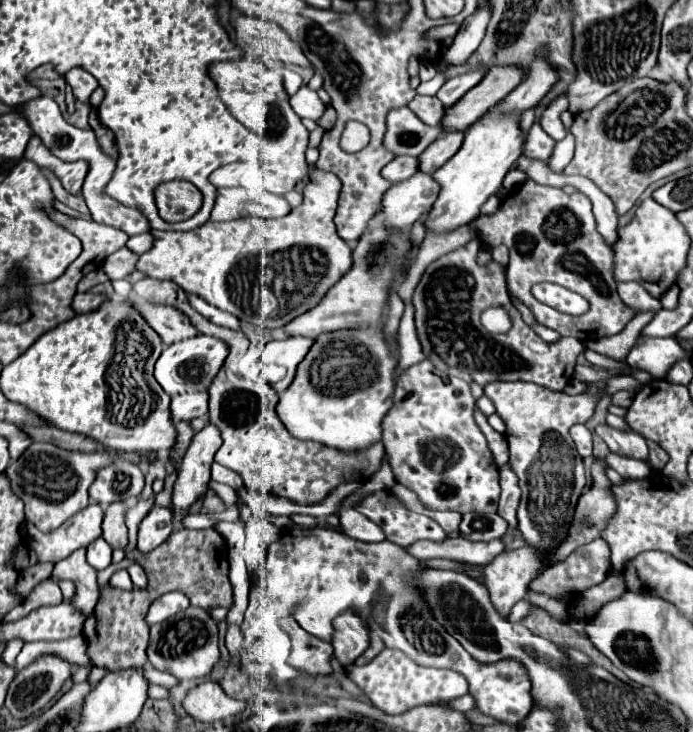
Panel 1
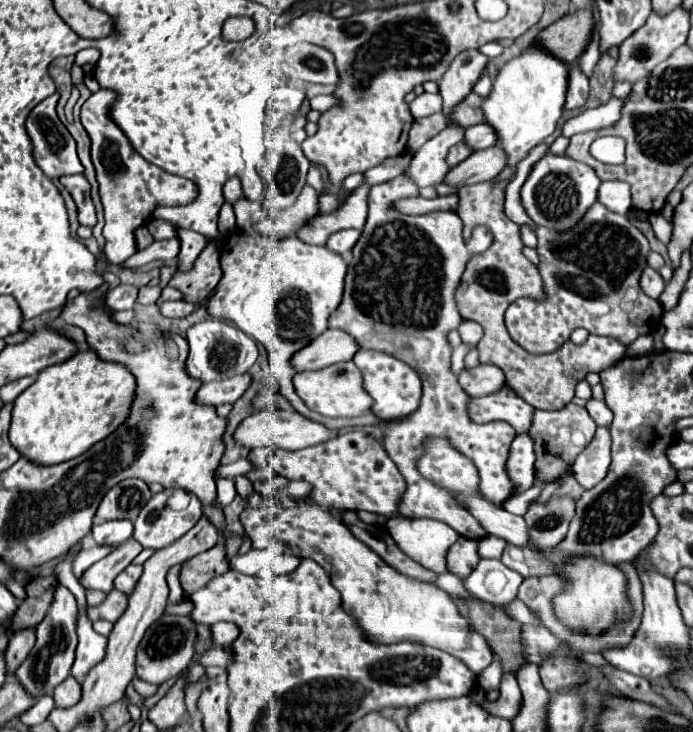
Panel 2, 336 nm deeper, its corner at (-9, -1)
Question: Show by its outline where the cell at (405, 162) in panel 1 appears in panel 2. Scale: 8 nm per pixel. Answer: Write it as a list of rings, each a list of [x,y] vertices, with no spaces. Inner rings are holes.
[[[462,140],[462,142],[458,142],[458,144],[454,144],[454,146],[450,148],[448,164],[454,168],[454,166],[458,166],[462,160],[466,160],[470,154],[472,154],[472,150],[470,150],[470,148],[466,146],[466,142]]]

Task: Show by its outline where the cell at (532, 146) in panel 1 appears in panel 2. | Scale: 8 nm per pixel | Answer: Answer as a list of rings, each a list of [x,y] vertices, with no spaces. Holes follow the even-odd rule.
[[[546,154],[530,172],[528,180],[522,186],[522,206],[536,226],[546,226],[548,230],[570,230],[582,220],[582,214],[598,198],[600,178],[594,170],[582,162],[576,162],[568,156]]]

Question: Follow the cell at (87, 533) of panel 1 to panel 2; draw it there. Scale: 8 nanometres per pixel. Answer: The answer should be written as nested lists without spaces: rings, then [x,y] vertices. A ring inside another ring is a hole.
[[[58,586],[46,618],[36,626],[36,636],[38,636],[36,646],[32,648],[28,658],[22,662],[22,666],[18,666],[18,670],[14,672],[14,678],[20,682],[22,688],[28,690],[32,698],[40,698],[48,694],[70,676],[74,650],[76,650],[76,616],[78,616],[76,598],[68,588]]]

